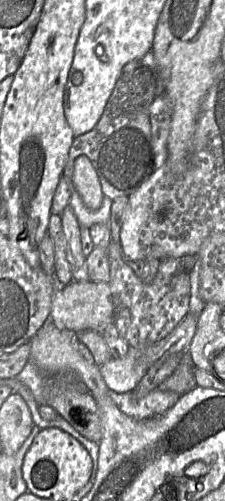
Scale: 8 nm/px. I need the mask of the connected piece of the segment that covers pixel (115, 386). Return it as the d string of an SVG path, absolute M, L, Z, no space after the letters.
M129 347L123 358L111 358L99 367L108 388L117 393L125 393L136 389L150 366L139 349Z

